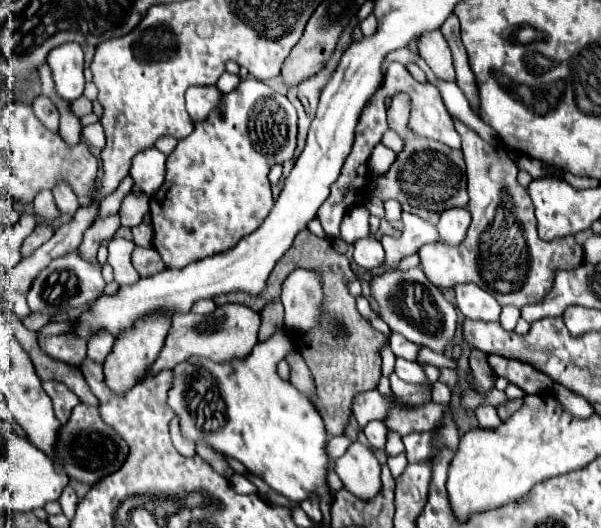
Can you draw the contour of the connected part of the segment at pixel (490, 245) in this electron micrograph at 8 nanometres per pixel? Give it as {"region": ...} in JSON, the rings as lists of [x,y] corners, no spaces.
{"region":[[[454,120],[454,124],[462,136],[462,152],[468,168],[468,210],[472,214],[472,224],[460,246],[448,246],[446,242],[422,246],[418,250],[420,266],[436,286],[454,288],[456,284],[472,282],[492,294],[502,306],[512,304],[522,308],[526,304],[536,304],[550,294],[556,270],[572,270],[584,264],[584,248],[574,236],[544,242],[536,230],[530,194],[518,184],[518,168],[512,158],[508,158],[508,152],[484,142],[462,122]]]}

